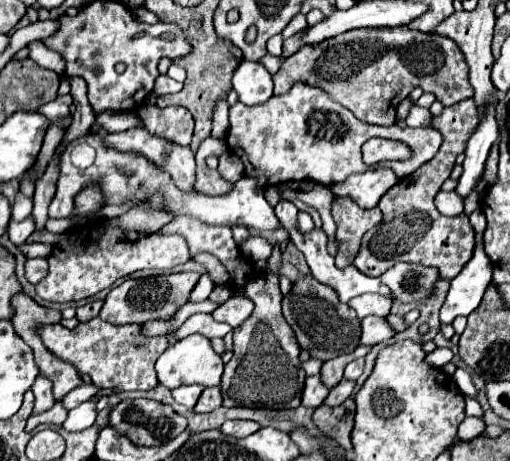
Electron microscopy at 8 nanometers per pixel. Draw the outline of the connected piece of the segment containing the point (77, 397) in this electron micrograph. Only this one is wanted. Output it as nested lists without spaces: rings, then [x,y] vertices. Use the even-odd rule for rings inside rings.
[[[82,385],[82,387],[76,387],[76,389],[72,389],[64,399],[62,399],[62,405],[66,407],[66,409],[74,409],[74,407],[78,407],[80,403],[84,403],[84,401],[88,401],[94,393],[98,391],[98,387],[96,385]]]

